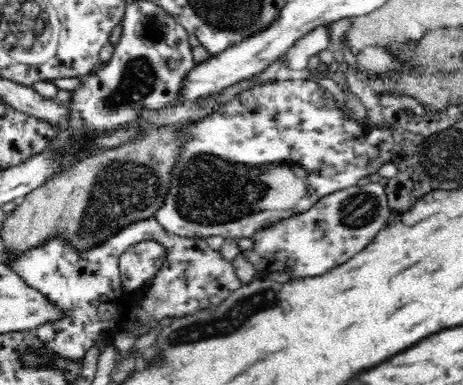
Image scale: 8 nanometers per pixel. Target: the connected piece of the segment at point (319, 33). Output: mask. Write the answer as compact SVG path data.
M330 23L317 26L316 29L298 39L283 56L285 66L288 69L307 69L310 57L330 47Z

